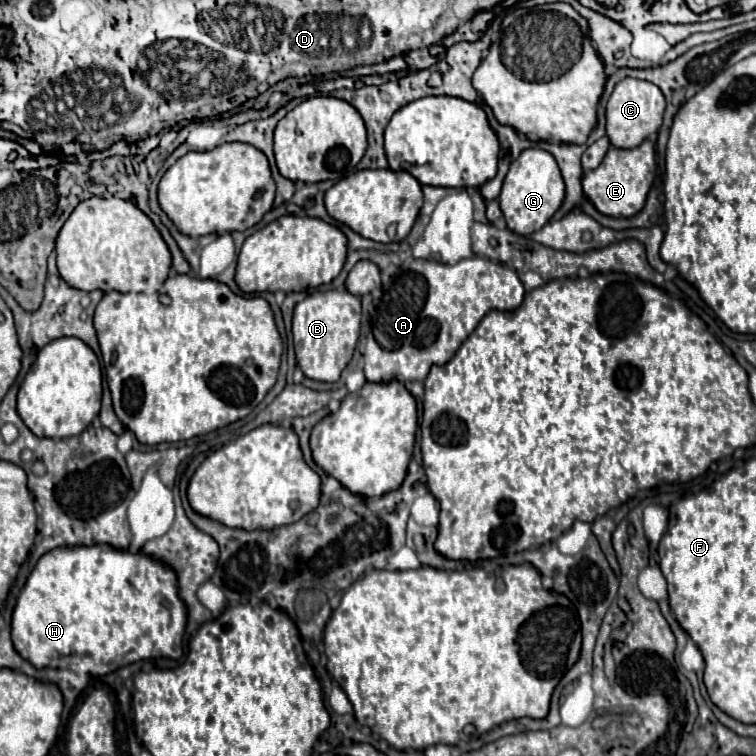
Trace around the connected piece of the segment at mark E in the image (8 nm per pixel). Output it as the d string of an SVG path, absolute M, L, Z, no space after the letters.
M646 139L640 147L634 149L616 149L612 147L600 167L588 171L582 179L584 193L594 203L594 207L610 217L632 217L636 215L644 203L646 195L654 183L654 171L656 171L656 159L654 159L654 143Z

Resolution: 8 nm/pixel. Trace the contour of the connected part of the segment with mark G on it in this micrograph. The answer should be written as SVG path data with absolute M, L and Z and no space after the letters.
M524 149L510 165L498 201L510 231L518 235L530 235L542 229L564 201L564 179L554 155L544 149Z

